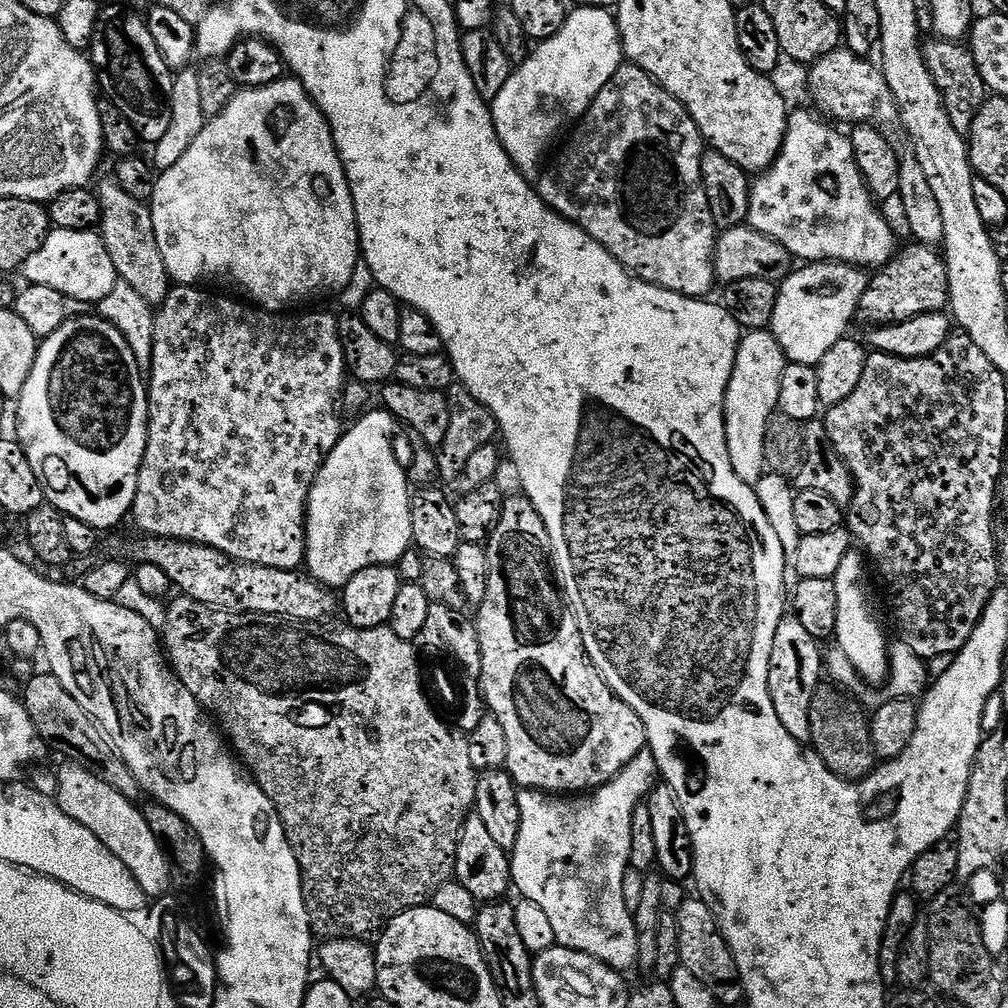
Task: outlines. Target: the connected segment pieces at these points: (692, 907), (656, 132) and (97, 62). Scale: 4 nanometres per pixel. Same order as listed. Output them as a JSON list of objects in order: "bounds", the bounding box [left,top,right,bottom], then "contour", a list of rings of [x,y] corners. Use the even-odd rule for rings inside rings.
[{"bounds":[674,898,744,1005],"contour":[[[699,898],[684,900],[680,909],[675,909],[674,915],[678,922],[678,946],[683,968],[690,970],[690,974],[695,974],[701,982],[706,982],[721,1005],[741,1003],[744,1000],[744,989],[740,987],[738,966],[710,906]]]},{"bounds":[538,62,718,297],"contour":[[[625,62],[614,74],[614,78],[610,78],[610,82],[606,82],[606,86],[602,86],[602,90],[598,90],[594,102],[580,117],[571,132],[572,137],[569,138],[568,145],[557,154],[556,161],[552,165],[549,163],[538,176],[538,181],[540,180],[538,191],[542,199],[548,203],[548,207],[553,208],[555,212],[562,214],[568,220],[572,220],[582,230],[586,230],[586,234],[590,234],[590,238],[594,238],[599,244],[606,246],[606,250],[610,250],[610,254],[614,254],[614,258],[618,258],[618,262],[622,262],[622,266],[627,268],[632,275],[637,276],[639,280],[657,284],[666,290],[681,292],[683,296],[707,297],[708,291],[714,286],[717,287],[718,284],[714,263],[718,229],[712,217],[710,202],[706,198],[706,190],[702,182],[700,159],[703,158],[706,151],[706,141],[700,135],[694,118],[690,118],[690,114],[682,106],[682,102],[674,99],[653,76],[643,72],[637,64]]]},{"bounds":[90,4,174,146],"contour":[[[120,4],[101,7],[90,41],[90,59],[96,69],[99,91],[126,114],[143,143],[145,140],[148,146],[155,146],[162,134],[170,130],[174,72],[166,66],[154,43],[147,19],[143,15],[135,16]]]}]

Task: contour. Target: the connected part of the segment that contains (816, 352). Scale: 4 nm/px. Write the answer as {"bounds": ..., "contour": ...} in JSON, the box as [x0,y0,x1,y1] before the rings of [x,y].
{"bounds":[774,260,869,366],"contour":[[[817,260],[797,267],[779,281],[774,331],[776,340],[791,363],[813,366],[820,364],[823,356],[829,352],[830,346],[834,346],[834,342],[843,340],[849,335],[848,327],[851,326],[852,319],[857,319],[862,294],[866,290],[869,279],[869,273],[855,264],[841,264],[835,260]]]}

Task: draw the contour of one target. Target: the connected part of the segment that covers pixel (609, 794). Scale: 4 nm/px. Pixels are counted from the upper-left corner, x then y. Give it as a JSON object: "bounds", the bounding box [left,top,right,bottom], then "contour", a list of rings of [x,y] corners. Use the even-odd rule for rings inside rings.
{"bounds":[510,751,658,970],"contour":[[[650,751],[639,752],[610,782],[606,782],[595,790],[587,794],[549,794],[539,790],[520,790],[518,791],[518,810],[520,811],[520,829],[518,830],[518,842],[514,850],[510,853],[512,861],[512,883],[515,891],[520,891],[538,911],[544,915],[544,920],[548,923],[548,928],[552,931],[552,936],[557,945],[561,948],[573,948],[579,952],[590,954],[598,958],[604,964],[609,964],[617,970],[624,968],[636,968],[638,961],[638,934],[634,926],[634,918],[626,906],[626,898],[622,898],[622,878],[629,870],[628,859],[630,858],[630,822],[634,820],[637,808],[641,807],[642,801],[648,793],[656,787],[658,783],[658,773],[656,770],[656,759]]]}

